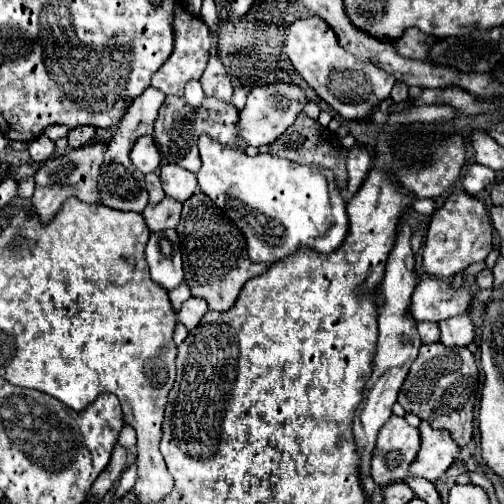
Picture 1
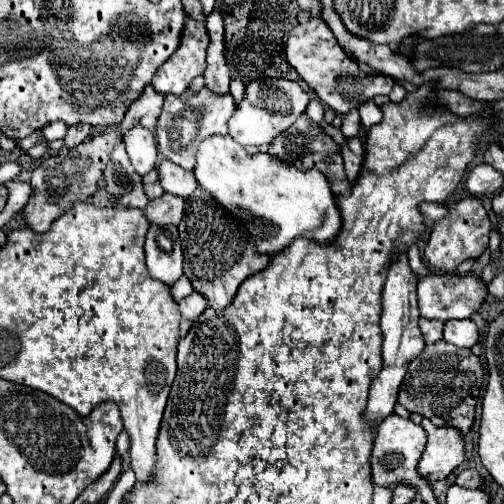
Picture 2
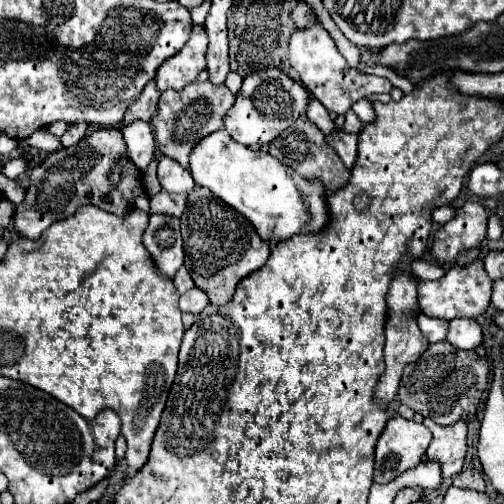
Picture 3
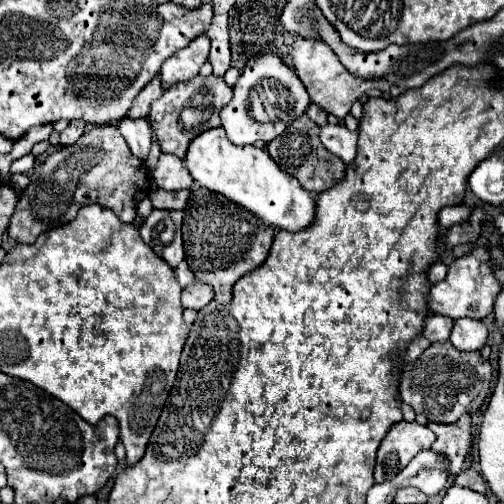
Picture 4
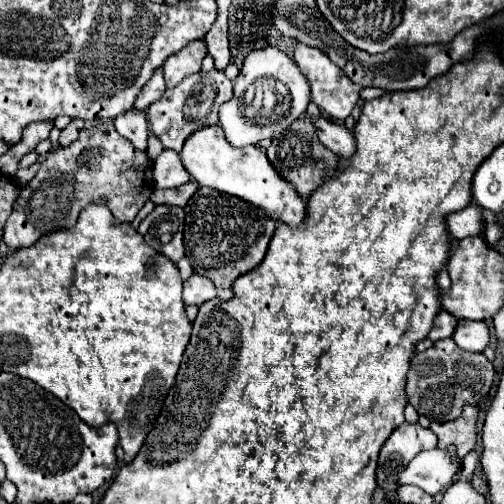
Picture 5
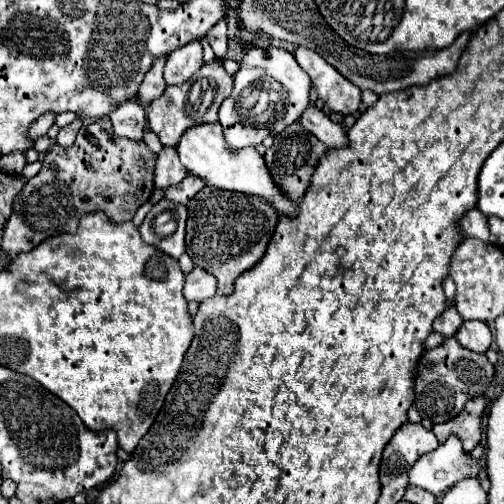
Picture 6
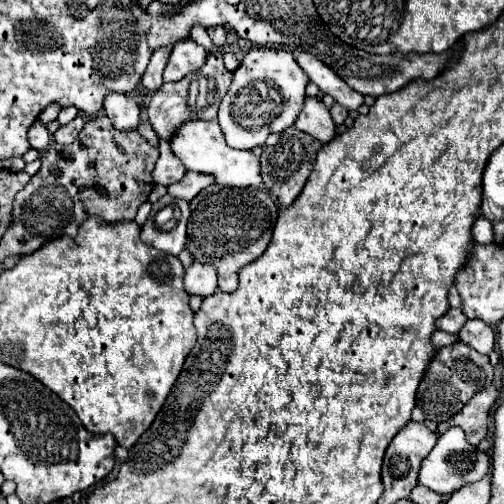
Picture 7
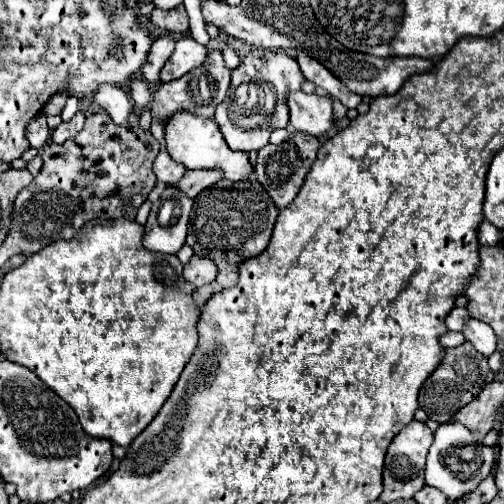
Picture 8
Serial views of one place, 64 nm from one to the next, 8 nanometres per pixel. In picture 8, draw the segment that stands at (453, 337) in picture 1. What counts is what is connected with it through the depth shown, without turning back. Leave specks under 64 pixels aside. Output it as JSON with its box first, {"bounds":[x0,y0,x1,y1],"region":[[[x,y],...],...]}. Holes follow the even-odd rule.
{"bounds":[462,320,496,356],"region":[[[468,320],[468,324],[464,324],[464,328],[462,328],[462,334],[484,356],[490,356],[496,350],[496,334],[494,334],[494,330],[488,324],[480,322],[480,320]]]}

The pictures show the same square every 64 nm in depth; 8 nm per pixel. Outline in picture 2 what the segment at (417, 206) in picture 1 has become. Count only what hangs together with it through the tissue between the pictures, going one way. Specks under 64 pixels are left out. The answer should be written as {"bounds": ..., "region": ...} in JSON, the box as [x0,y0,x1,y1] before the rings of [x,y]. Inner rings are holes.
{"bounds":[420,202,446,222],"region":[[[424,202],[424,204],[420,204],[420,212],[428,220],[432,220],[432,222],[436,222],[436,220],[440,220],[440,218],[446,216],[446,208],[440,206],[440,204],[436,204],[436,202]]]}

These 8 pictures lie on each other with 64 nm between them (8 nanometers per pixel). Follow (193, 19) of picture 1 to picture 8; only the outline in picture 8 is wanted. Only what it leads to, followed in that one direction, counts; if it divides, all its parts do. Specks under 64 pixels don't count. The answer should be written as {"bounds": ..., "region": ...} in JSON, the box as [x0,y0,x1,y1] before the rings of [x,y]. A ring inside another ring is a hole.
{"bounds":[160,36,208,82],"region":[[[182,36],[176,42],[176,48],[170,60],[164,64],[164,70],[160,74],[162,82],[172,82],[176,78],[182,78],[192,68],[198,68],[200,64],[204,64],[206,56],[208,56],[208,50],[202,44],[198,44],[192,36]]]}

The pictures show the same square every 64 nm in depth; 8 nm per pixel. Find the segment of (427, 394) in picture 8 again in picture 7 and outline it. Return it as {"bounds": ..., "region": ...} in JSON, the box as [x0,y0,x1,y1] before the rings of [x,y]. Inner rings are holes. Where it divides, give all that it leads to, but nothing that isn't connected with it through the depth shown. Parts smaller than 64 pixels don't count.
{"bounds":[416,342,492,422],"region":[[[454,342],[450,346],[442,346],[434,352],[424,378],[416,392],[416,406],[424,412],[424,416],[432,422],[446,422],[452,416],[456,416],[462,406],[480,392],[488,382],[492,382],[492,366],[488,362],[488,356],[478,354],[470,346],[462,342]]]}

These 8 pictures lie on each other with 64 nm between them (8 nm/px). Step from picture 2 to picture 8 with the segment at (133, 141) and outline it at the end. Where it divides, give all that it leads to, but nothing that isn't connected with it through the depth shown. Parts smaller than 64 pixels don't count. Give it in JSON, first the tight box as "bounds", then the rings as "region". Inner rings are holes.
{"bounds":[94,84,134,124],"region":[[[102,84],[94,96],[94,102],[104,108],[116,124],[126,124],[128,116],[134,112],[132,98],[122,88],[116,88],[112,84]]]}

